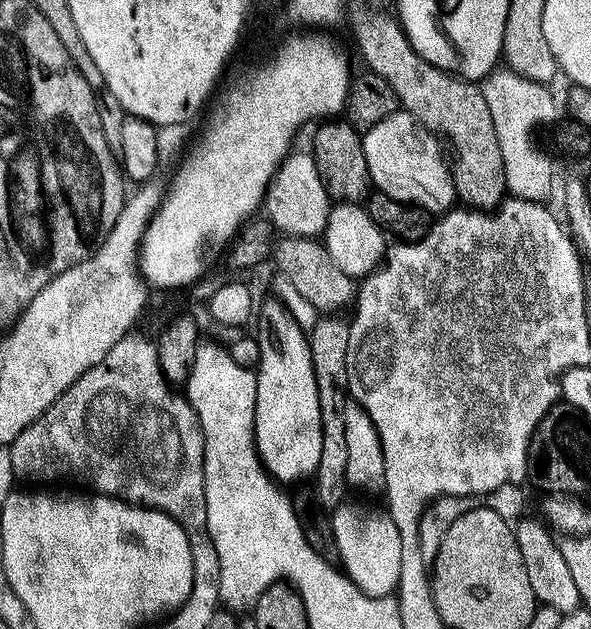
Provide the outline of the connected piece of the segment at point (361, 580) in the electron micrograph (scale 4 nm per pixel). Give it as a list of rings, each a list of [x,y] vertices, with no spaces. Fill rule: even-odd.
[[[344,503],[333,510],[332,531],[336,534],[336,545],[342,559],[341,566],[345,574],[359,587],[364,594],[371,597],[391,596],[397,587],[398,575],[401,574],[402,549],[398,529],[394,526],[392,518],[387,514],[378,515]]]

